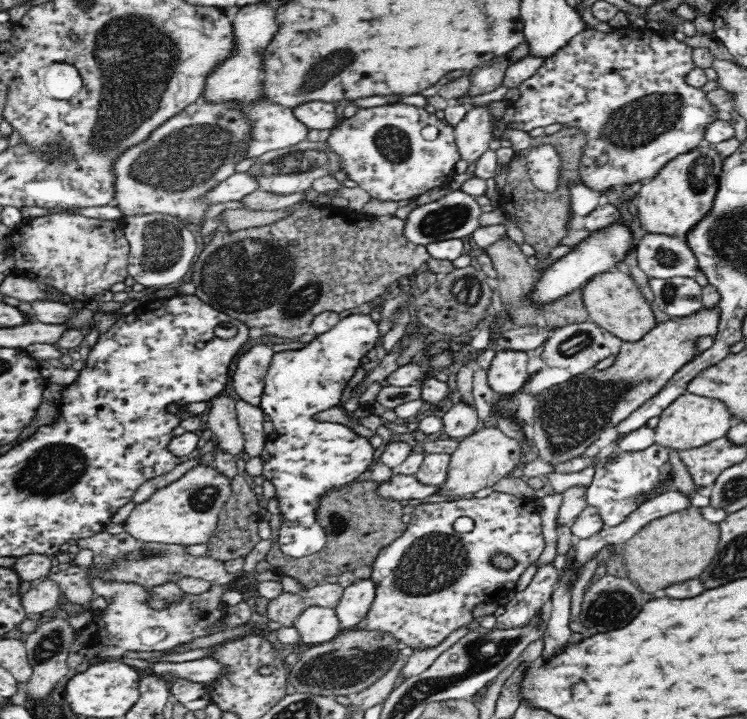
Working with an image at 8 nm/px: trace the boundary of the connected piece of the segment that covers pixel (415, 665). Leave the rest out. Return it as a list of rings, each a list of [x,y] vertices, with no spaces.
[[[470,624],[466,626],[460,626],[459,629],[456,629],[453,633],[448,635],[447,639],[444,639],[442,643],[437,644],[436,646],[430,647],[424,651],[416,650],[409,657],[405,658],[406,663],[401,669],[401,673],[405,674],[407,677],[414,675],[422,674],[424,670],[428,670],[440,654],[444,654],[446,650],[450,650],[458,640],[462,640],[470,632]]]

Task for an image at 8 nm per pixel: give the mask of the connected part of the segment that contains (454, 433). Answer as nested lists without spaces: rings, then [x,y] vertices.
[[[461,400],[459,405],[445,412],[442,433],[449,439],[460,441],[475,434],[477,423],[476,410],[466,407]]]

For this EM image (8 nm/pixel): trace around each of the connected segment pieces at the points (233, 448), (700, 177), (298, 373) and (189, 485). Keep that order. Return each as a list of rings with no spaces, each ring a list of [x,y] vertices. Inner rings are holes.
[[[216,395],[209,400],[206,422],[214,436],[218,436],[223,450],[235,456],[244,453],[245,439],[237,421],[236,400],[230,395]]]
[[[697,144],[691,151],[673,156],[666,162],[651,179],[638,187],[635,202],[642,230],[684,238],[696,221],[712,208],[723,160],[716,147]]]
[[[370,313],[350,314],[313,342],[301,345],[298,349],[275,352],[268,368],[264,388],[260,393],[259,405],[272,418],[275,431],[265,439],[260,458],[264,461],[263,478],[274,486],[277,507],[282,516],[277,541],[282,552],[288,556],[294,558],[310,556],[326,546],[327,534],[316,520],[321,497],[332,489],[349,485],[372,464],[374,448],[370,446],[368,439],[357,436],[337,423],[315,422],[312,416],[338,404],[342,396],[342,387],[349,382],[356,369],[362,366],[360,359],[366,356],[368,350],[374,348],[374,343],[380,335],[378,320],[374,319]]]
[[[198,464],[190,468],[178,480],[158,489],[145,502],[137,504],[130,514],[130,518],[123,522],[123,528],[130,536],[142,542],[181,544],[182,546],[206,544],[217,527],[219,512],[231,494],[230,477],[218,469]]]

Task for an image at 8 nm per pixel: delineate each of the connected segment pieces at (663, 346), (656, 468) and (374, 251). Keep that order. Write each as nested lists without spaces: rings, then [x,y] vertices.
[[[702,308],[697,314],[672,318],[657,324],[636,342],[623,342],[612,366],[574,375],[569,381],[554,384],[544,392],[539,392],[535,398],[536,410],[534,410],[534,438],[538,458],[555,467],[582,456],[586,448],[592,446],[605,430],[616,427],[620,421],[626,420],[626,417],[639,406],[656,396],[686,364],[694,360],[692,343],[701,336],[716,336],[719,332],[719,322],[720,310],[716,309]]]
[[[652,444],[636,452],[616,450],[595,464],[592,483],[586,488],[587,504],[600,509],[605,526],[616,526],[638,507],[636,503],[640,493],[648,493],[648,500],[654,498],[651,490],[672,472],[672,465],[668,461],[668,448],[660,444]]]
[[[298,201],[296,204],[285,208],[285,215],[272,224],[264,226],[250,227],[236,232],[216,231],[207,245],[205,245],[196,260],[191,262],[192,276],[190,282],[196,288],[195,296],[200,301],[214,308],[216,311],[238,320],[246,327],[254,326],[264,330],[268,336],[282,336],[282,338],[300,338],[310,332],[312,320],[320,312],[332,311],[341,313],[344,310],[352,309],[364,303],[375,303],[378,298],[388,291],[390,286],[397,280],[406,281],[415,276],[416,270],[426,262],[430,256],[426,247],[421,244],[412,244],[408,242],[403,235],[404,221],[393,214],[384,216],[374,216],[361,211],[354,211],[349,206],[344,208],[335,208],[334,206],[314,203],[310,205],[308,201]]]

